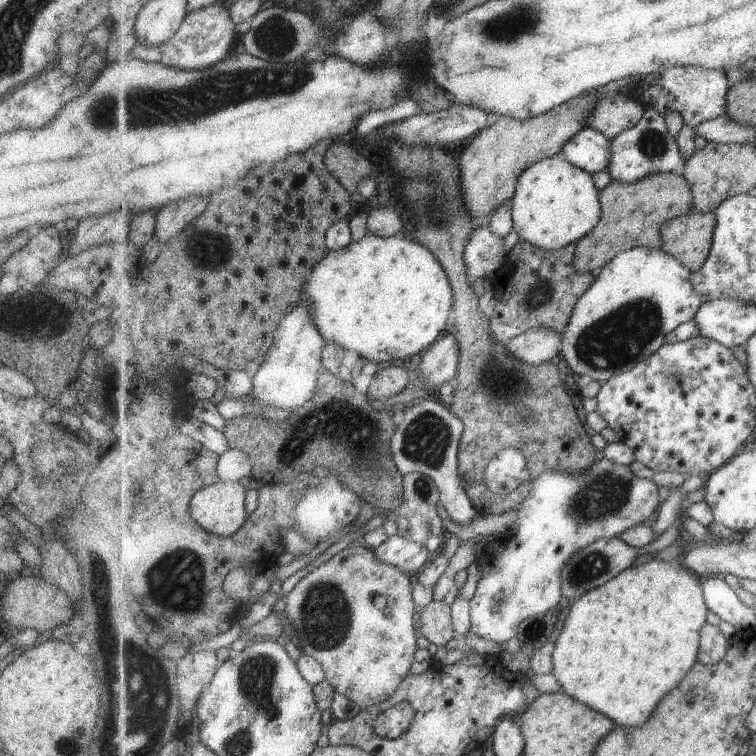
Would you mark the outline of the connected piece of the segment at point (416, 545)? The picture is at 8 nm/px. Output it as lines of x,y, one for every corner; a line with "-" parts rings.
398,534
390,536
385,544
375,549
375,554
381,562
397,566
404,572
417,572
431,558
431,552
426,544
408,540

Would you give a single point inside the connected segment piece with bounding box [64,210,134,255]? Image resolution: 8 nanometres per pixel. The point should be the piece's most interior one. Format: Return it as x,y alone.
94,230

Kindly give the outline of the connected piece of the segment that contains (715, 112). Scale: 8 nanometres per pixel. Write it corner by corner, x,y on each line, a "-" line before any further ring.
672,66
660,74
651,73
642,77
641,82
645,88
643,94
628,93
627,96
639,100
645,109
657,108
664,117
669,112
677,110
677,112
681,112
685,123
696,127
703,122
709,122
709,120
727,114
727,99
731,86
729,86
729,78
727,78
727,69
725,68

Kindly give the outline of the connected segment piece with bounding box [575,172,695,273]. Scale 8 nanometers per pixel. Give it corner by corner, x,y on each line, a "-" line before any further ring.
675,172
652,174
633,184
613,179
600,192
603,214
599,224
578,240
578,252
575,255
577,272
599,273
620,252
633,247
662,249
664,240
661,230
664,223
691,212
695,206
691,182

